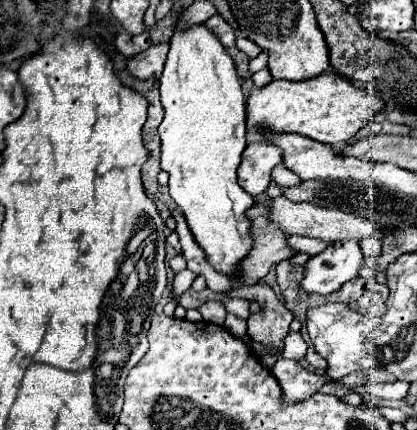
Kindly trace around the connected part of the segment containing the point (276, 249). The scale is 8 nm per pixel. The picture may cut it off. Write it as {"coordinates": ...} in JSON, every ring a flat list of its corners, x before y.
{"coordinates":[[259,204,247,210,247,218,251,220,251,238,253,248,239,262,239,278,235,278,237,286,257,284,273,264,287,260,293,256,293,250,287,246,287,236,267,222,267,204]]}

